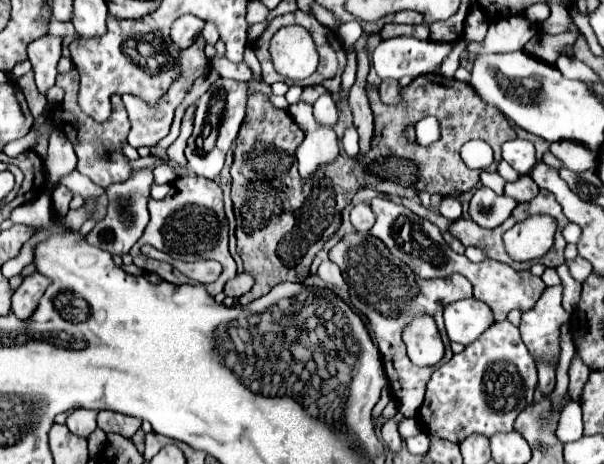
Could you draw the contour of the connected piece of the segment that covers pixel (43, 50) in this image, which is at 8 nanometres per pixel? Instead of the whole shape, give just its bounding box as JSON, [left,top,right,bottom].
[27,35,63,95]

